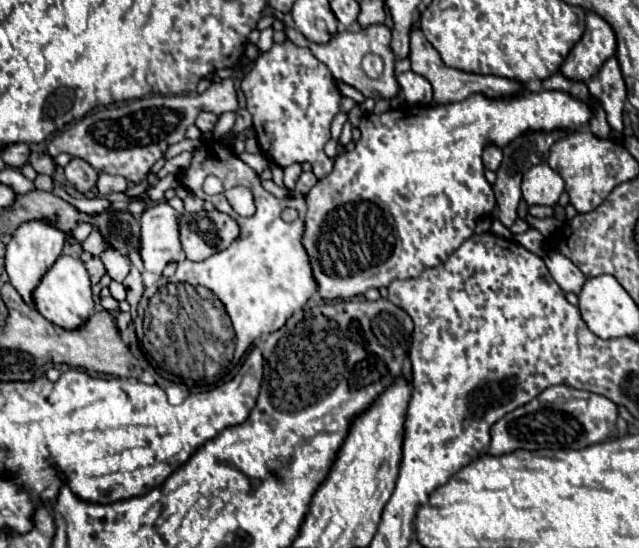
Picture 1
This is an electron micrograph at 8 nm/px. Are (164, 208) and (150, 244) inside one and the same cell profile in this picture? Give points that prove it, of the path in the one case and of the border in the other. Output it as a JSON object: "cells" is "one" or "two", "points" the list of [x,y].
{"cells":"one","points":[[161,231]]}

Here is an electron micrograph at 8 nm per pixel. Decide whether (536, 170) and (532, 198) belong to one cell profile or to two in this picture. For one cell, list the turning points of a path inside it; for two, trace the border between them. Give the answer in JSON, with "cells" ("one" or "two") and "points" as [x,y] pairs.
{"cells":"one","points":[[542,177],[531,193]]}

